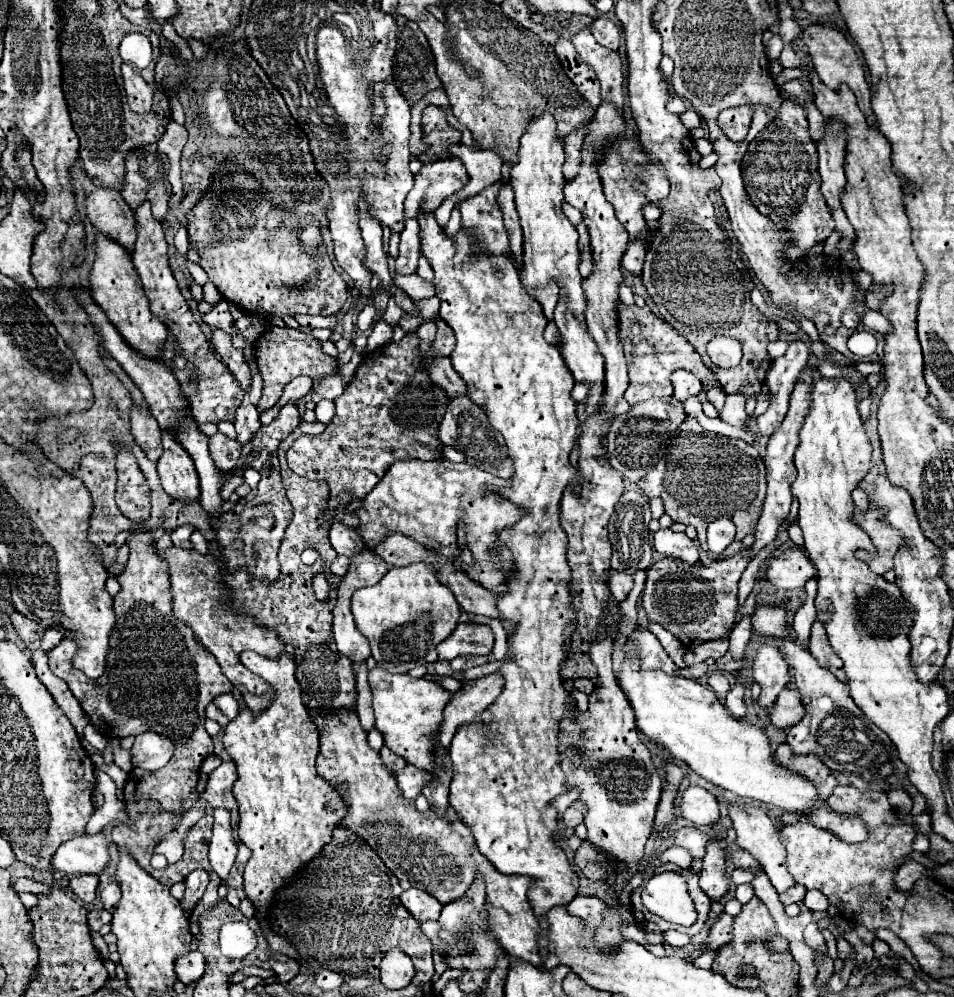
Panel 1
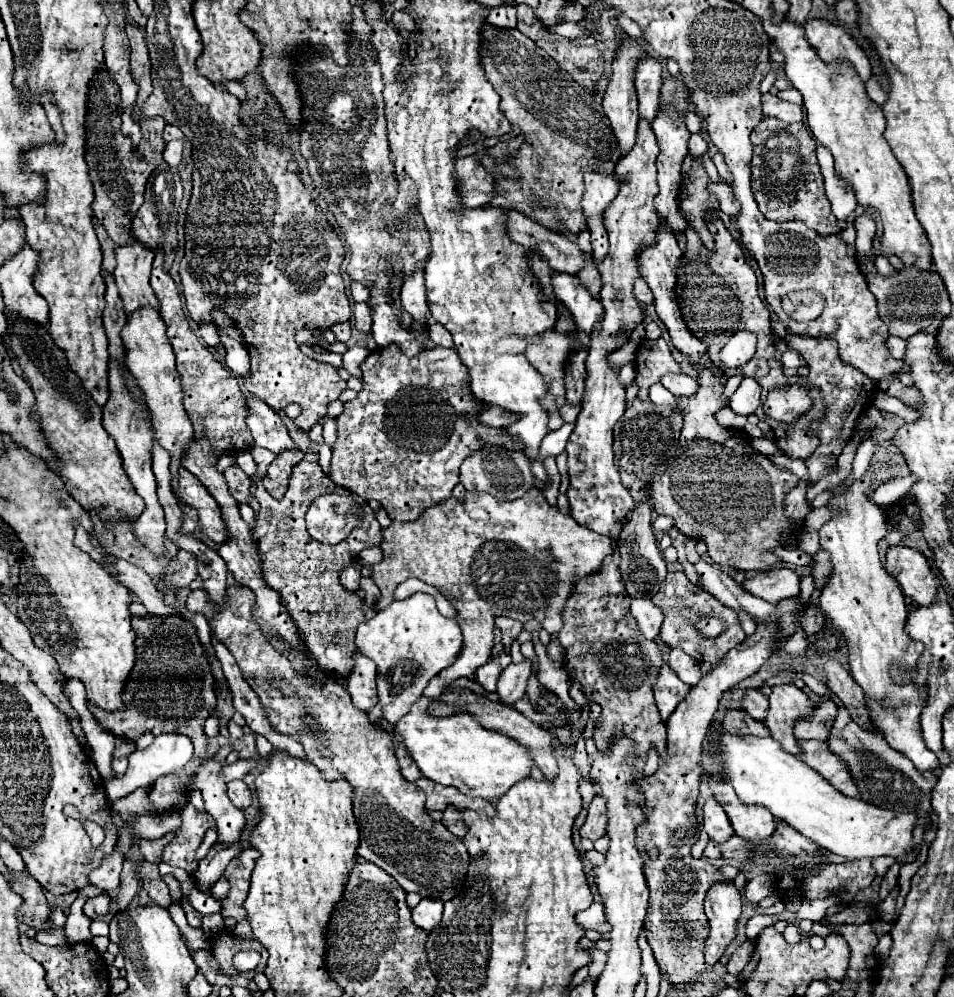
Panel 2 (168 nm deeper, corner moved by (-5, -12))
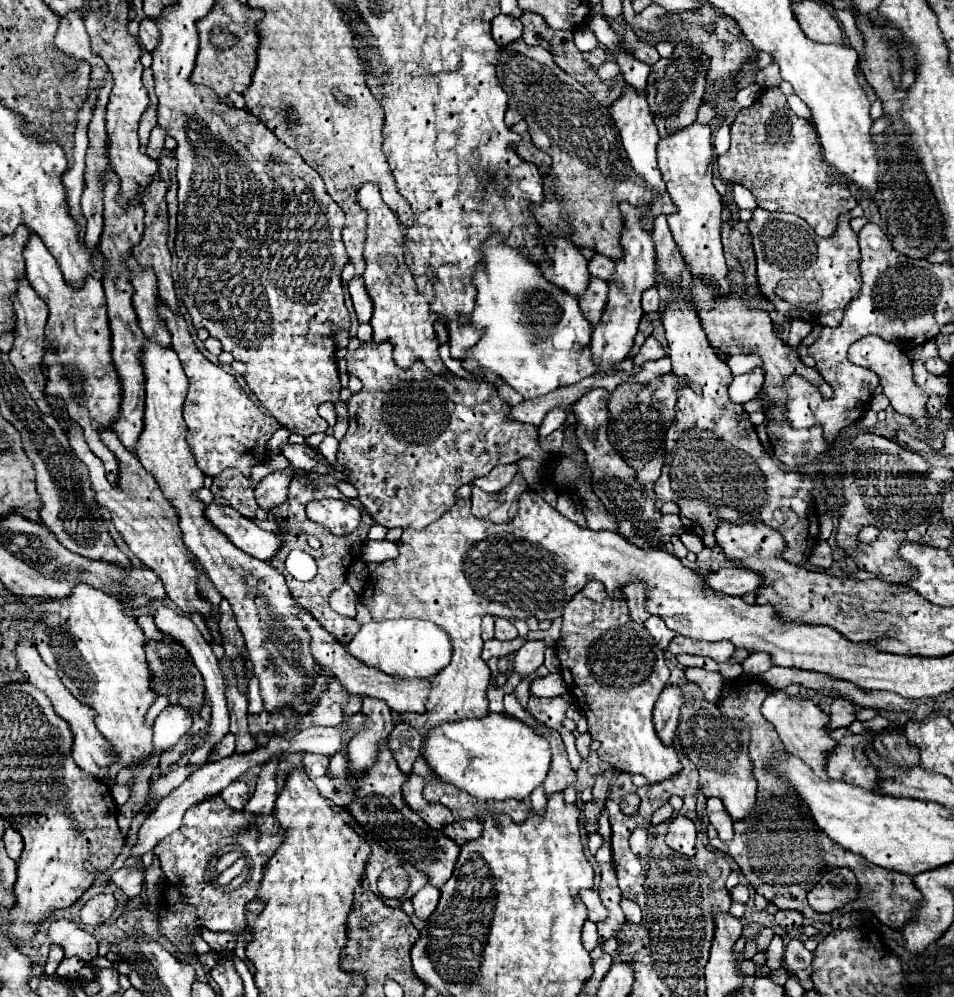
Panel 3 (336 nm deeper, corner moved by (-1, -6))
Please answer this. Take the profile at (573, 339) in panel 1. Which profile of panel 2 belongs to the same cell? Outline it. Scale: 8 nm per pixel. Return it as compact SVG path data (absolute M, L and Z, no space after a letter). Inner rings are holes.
M555 274L551 282L557 300L565 304L573 314L575 326L587 336L591 336L595 324L599 324L603 316L601 302L595 300L573 274Z

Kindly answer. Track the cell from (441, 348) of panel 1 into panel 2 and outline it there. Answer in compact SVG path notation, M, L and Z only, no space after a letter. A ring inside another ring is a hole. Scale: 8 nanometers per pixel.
M391 344L373 350L361 364L361 370L363 390L355 400L345 402L345 410L337 418L337 440L333 444L333 458L327 476L333 484L361 496L363 500L377 500L391 520L415 520L431 504L451 498L451 490L459 482L461 462L481 446L501 444L513 450L521 448L517 438L509 436L504 428L481 426L469 416L481 406L481 402L471 394L469 372L461 364L455 348L435 346L408 358L398 345Z

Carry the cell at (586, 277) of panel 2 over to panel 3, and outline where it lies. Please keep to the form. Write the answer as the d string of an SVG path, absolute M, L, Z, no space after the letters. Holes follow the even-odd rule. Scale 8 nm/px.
M593 276L589 282L589 290L585 292L585 298L579 302L581 312L589 318L591 326L597 324L597 318L601 318L601 310L605 310L607 292L609 292L609 286Z

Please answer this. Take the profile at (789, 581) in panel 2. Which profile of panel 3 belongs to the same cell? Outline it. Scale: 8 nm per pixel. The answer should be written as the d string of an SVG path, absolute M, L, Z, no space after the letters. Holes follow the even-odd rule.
M725 568L705 576L705 586L721 596L743 596L747 592L757 592L761 576L743 568Z

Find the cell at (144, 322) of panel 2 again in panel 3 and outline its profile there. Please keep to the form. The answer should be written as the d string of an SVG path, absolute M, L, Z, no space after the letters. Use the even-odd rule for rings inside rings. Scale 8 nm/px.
M145 340L145 350L143 350L143 368L145 368L145 390L147 390L147 398L145 398L145 416L143 416L143 432L141 438L137 440L137 458L141 460L141 464L157 478L161 490L165 492L165 496L173 502L173 506L179 510L179 526L183 530L183 542L185 546L199 558L201 566L205 568L207 576L211 578L213 586L223 594L223 598L229 600L233 612L235 612L235 620L245 636L245 648L247 648L247 656L255 666L255 676L259 678L259 686L261 686L261 698L263 698L263 708L269 714L281 712L295 696L309 692L315 686L315 678L319 676L315 670L315 658L309 650L309 632L305 628L305 624L299 620L297 614L297 602L293 600L293 596L289 594L289 588L285 584L285 578L281 572L277 572L269 562L257 560L241 550L237 550L237 546L233 546L229 542L229 538L223 538L221 530L209 526L209 522L205 522L205 504L197 498L197 490L203 488L203 474L197 466L197 462L193 460L193 454L185 442L187 436L187 426L183 422L183 402L185 402L185 394L187 394L187 378L183 372L183 366L177 358L177 354L169 348L159 346L153 340ZM245 576L255 576L259 580L257 586L249 586L245 582Z

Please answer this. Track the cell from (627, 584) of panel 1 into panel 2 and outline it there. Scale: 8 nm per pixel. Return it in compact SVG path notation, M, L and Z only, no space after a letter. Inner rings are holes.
M631 600L631 614L637 620L641 632L649 640L657 640L663 622L663 612L653 606L651 600Z

